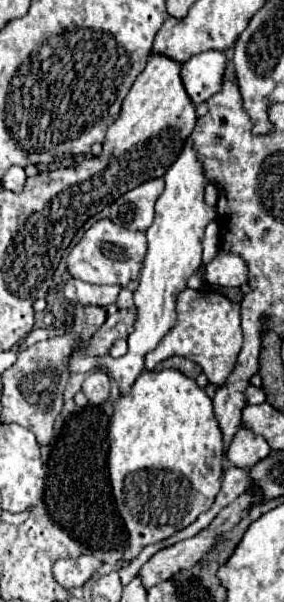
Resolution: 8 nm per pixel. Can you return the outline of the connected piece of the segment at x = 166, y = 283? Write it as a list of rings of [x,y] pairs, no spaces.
[[[192,141],[186,143],[184,151],[172,163],[172,167],[164,175],[166,189],[156,201],[156,219],[152,227],[146,231],[148,249],[142,261],[138,289],[134,291],[136,305],[136,323],[134,331],[128,335],[128,353],[122,357],[86,357],[86,355],[70,355],[66,359],[66,369],[70,373],[88,373],[98,366],[108,367],[112,379],[120,387],[120,395],[130,393],[132,383],[144,371],[144,357],[162,341],[162,337],[176,325],[176,297],[186,289],[186,281],[192,273],[200,269],[202,261],[202,237],[206,225],[216,219],[216,209],[204,203],[204,169],[200,167],[198,155],[192,149]]]

